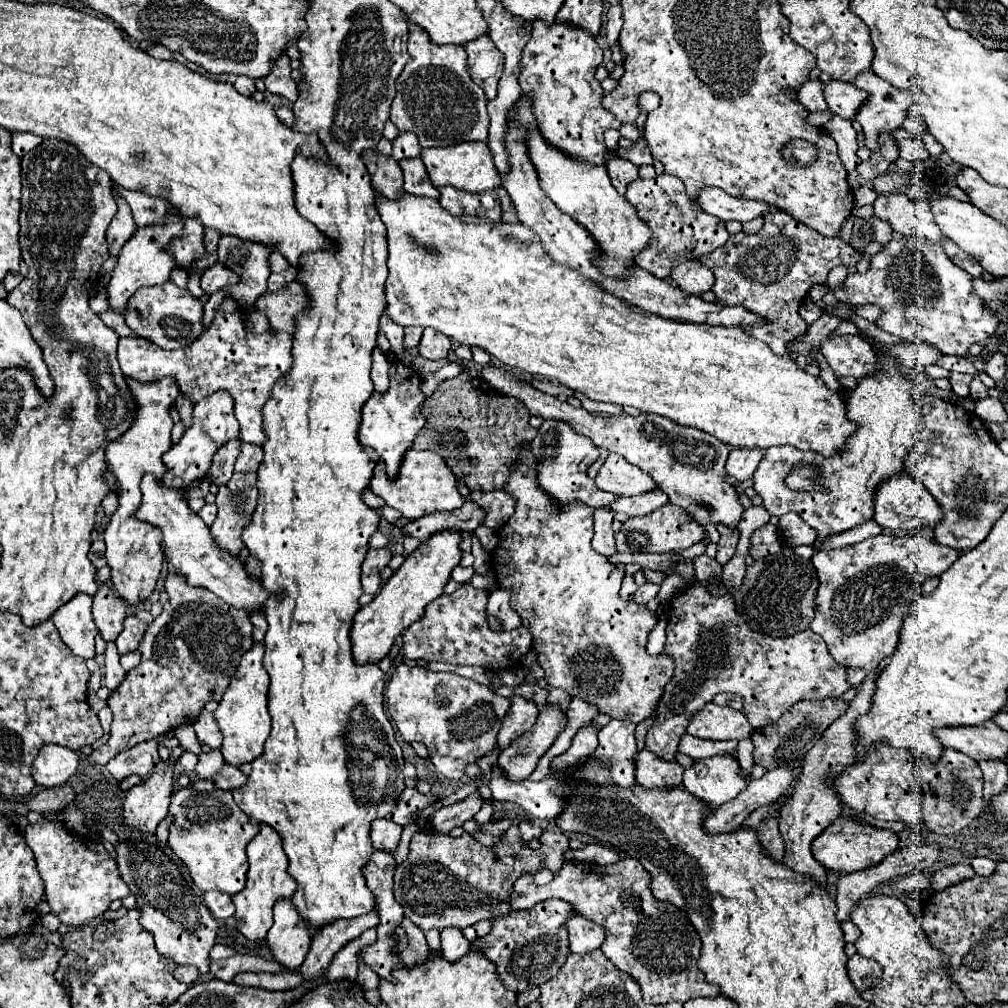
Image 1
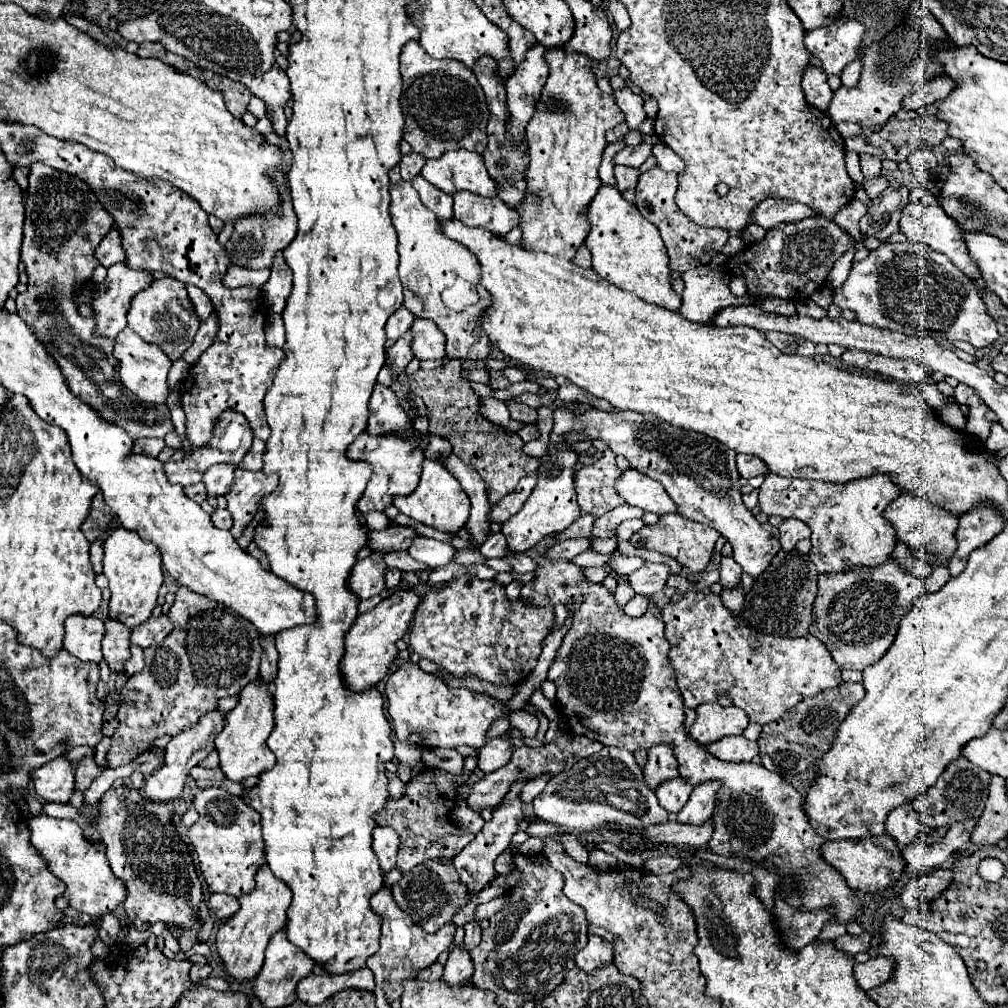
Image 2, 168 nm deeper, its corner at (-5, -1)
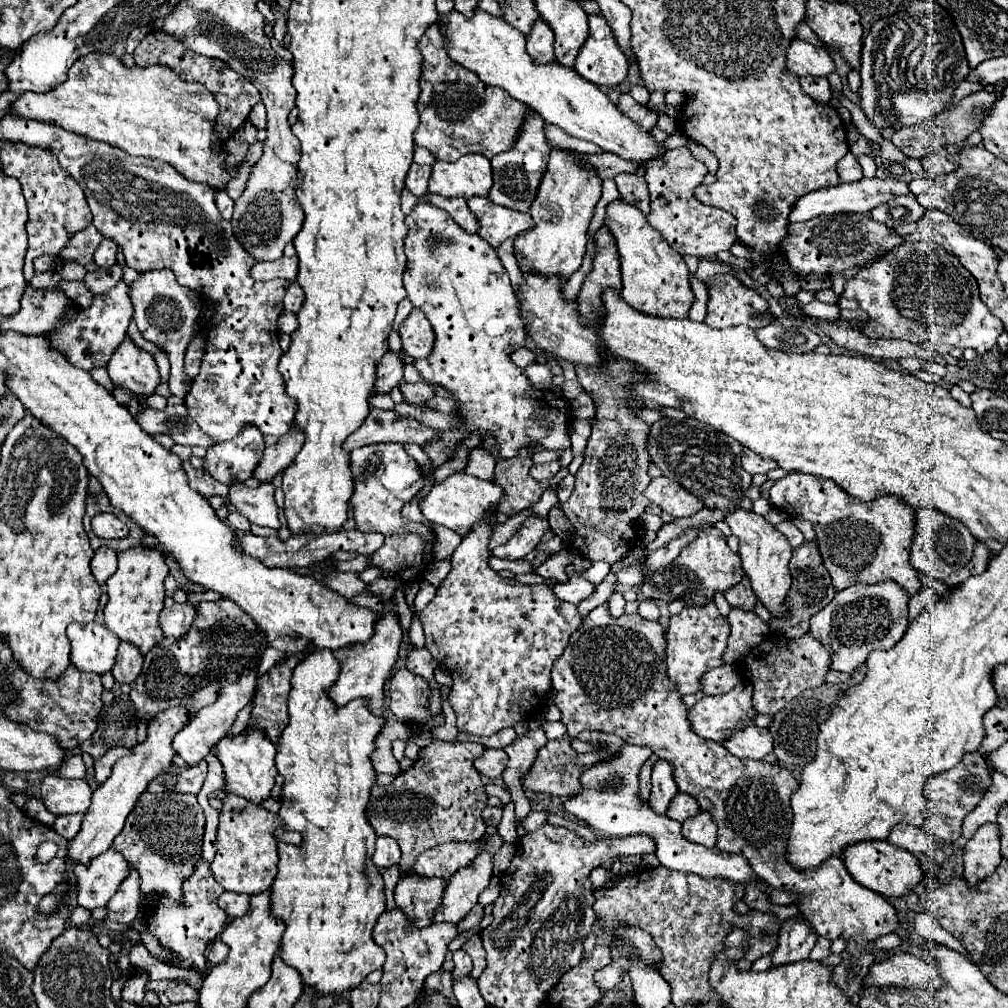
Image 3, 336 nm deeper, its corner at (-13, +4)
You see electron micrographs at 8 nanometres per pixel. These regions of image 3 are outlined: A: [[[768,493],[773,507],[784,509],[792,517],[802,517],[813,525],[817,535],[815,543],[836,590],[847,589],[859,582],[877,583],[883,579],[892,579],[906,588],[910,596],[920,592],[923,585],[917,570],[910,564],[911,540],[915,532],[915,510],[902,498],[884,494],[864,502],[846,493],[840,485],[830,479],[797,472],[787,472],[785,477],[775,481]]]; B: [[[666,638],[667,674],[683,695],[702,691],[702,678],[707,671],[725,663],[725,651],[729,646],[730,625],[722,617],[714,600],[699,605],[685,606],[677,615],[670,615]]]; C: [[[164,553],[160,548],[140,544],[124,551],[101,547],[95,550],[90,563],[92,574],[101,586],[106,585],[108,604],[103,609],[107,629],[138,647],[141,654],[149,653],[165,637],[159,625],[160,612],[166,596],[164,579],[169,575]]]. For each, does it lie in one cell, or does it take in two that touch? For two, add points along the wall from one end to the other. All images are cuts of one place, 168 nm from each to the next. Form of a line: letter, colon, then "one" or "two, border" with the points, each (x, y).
A: one
B: one
C: two, border (117, 552), (115, 570), (105, 580), (105, 584)

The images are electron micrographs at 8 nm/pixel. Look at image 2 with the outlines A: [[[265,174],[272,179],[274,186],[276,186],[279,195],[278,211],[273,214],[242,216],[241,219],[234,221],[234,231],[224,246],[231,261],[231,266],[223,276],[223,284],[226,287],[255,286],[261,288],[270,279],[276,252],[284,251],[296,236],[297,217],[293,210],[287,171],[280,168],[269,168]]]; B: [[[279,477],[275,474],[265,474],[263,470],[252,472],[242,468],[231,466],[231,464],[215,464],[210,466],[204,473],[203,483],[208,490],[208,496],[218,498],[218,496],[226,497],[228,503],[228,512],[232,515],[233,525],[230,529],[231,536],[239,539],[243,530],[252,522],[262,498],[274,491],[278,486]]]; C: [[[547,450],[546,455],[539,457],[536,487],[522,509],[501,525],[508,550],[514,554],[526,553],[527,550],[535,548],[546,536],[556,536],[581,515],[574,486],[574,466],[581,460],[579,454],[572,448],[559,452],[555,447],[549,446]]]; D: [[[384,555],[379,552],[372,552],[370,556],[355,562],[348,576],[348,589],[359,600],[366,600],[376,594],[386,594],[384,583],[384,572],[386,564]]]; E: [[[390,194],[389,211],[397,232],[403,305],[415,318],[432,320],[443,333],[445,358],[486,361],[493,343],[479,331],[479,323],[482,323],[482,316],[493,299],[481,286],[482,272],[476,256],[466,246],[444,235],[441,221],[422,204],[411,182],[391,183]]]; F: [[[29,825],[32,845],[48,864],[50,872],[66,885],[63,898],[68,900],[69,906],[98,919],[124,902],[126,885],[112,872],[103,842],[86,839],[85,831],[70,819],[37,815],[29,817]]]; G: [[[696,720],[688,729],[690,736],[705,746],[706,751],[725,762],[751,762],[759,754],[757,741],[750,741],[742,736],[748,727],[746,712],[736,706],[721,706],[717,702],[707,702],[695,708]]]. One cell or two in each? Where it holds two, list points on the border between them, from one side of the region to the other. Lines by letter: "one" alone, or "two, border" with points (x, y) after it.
A: two, border (231, 265), (235, 264), (254, 269), (270, 268)
B: two, border (235, 467), (233, 470), (233, 482), (226, 496)
C: one
D: one
E: one
F: one
G: two, border (741, 735), (728, 735), (708, 743), (705, 747)

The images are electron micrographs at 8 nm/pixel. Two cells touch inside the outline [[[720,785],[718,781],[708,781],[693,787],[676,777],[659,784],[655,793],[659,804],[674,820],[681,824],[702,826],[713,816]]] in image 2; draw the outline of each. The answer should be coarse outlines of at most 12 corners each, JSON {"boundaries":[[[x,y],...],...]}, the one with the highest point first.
{"boundaries":[[[680,777],[659,784],[659,804],[672,817],[687,804],[691,784]],[[718,781],[693,787],[672,818],[702,826],[713,816]]]}

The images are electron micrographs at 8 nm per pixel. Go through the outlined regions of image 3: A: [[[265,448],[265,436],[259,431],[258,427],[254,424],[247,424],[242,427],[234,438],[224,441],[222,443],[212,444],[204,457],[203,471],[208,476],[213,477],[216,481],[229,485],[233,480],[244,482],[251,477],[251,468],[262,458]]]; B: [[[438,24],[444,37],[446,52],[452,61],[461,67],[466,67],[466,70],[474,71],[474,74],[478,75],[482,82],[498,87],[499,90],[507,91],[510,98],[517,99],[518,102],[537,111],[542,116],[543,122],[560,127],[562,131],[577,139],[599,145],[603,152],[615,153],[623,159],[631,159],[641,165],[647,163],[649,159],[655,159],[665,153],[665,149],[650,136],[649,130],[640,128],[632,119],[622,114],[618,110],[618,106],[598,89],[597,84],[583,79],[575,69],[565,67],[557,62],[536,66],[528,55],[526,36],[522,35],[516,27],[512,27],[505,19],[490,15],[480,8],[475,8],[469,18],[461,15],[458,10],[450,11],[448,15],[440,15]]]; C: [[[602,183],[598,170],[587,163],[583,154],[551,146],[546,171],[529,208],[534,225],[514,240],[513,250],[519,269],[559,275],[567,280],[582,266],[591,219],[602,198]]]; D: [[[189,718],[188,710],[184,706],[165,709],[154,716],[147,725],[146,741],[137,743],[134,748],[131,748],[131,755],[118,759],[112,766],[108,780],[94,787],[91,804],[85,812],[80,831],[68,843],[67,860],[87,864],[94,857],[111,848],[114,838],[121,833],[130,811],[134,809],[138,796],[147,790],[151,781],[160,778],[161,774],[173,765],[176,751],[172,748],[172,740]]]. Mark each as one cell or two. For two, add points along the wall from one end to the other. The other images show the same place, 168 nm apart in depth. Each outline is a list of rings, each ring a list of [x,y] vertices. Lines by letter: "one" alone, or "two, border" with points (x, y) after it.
A: one
B: one
C: one
D: one

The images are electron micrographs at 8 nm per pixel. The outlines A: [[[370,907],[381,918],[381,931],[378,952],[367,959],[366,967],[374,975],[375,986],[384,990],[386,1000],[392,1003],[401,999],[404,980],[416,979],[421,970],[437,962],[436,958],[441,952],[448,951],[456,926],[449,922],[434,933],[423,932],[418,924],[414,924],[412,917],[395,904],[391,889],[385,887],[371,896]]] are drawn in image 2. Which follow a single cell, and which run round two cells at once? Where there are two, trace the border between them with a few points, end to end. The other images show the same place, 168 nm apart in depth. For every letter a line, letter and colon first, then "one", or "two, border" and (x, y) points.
A: one

